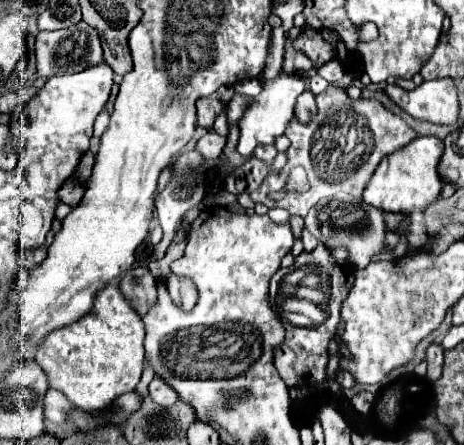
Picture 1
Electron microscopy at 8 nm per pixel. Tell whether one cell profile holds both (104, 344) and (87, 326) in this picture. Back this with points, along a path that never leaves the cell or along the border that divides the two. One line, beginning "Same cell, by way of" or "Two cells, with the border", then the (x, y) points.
Same cell, by way of (103, 330)

